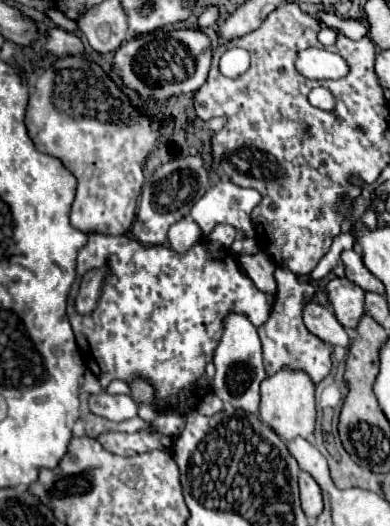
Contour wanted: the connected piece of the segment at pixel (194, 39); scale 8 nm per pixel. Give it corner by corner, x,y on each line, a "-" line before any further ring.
174,29
174,31
154,31
142,37
134,37
120,45
114,55
112,69
120,79
132,87
142,103
168,99
180,93
198,91
210,71
212,45
210,37
200,29

